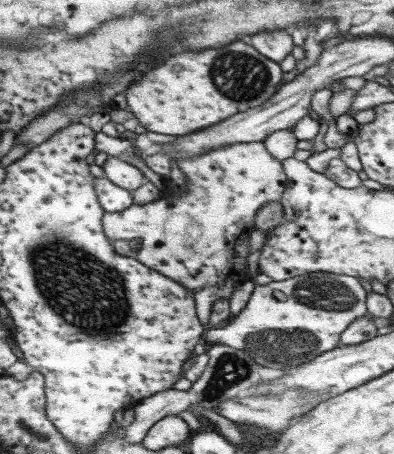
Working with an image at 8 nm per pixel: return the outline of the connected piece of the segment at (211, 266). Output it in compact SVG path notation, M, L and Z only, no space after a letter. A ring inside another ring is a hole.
M262 141L229 144L203 152L203 156L191 156L189 160L181 158L177 160L177 167L185 173L185 190L181 192L181 196L159 198L144 206L133 204L122 212L104 212L102 227L105 237L111 242L138 239L142 246L135 258L146 268L159 272L182 288L191 290L195 298L196 314L201 324L207 325L215 300L230 299L235 287L249 281L244 269L249 256L249 239L254 230L256 213L267 203L281 199L287 187L287 176L281 160L273 158Z

